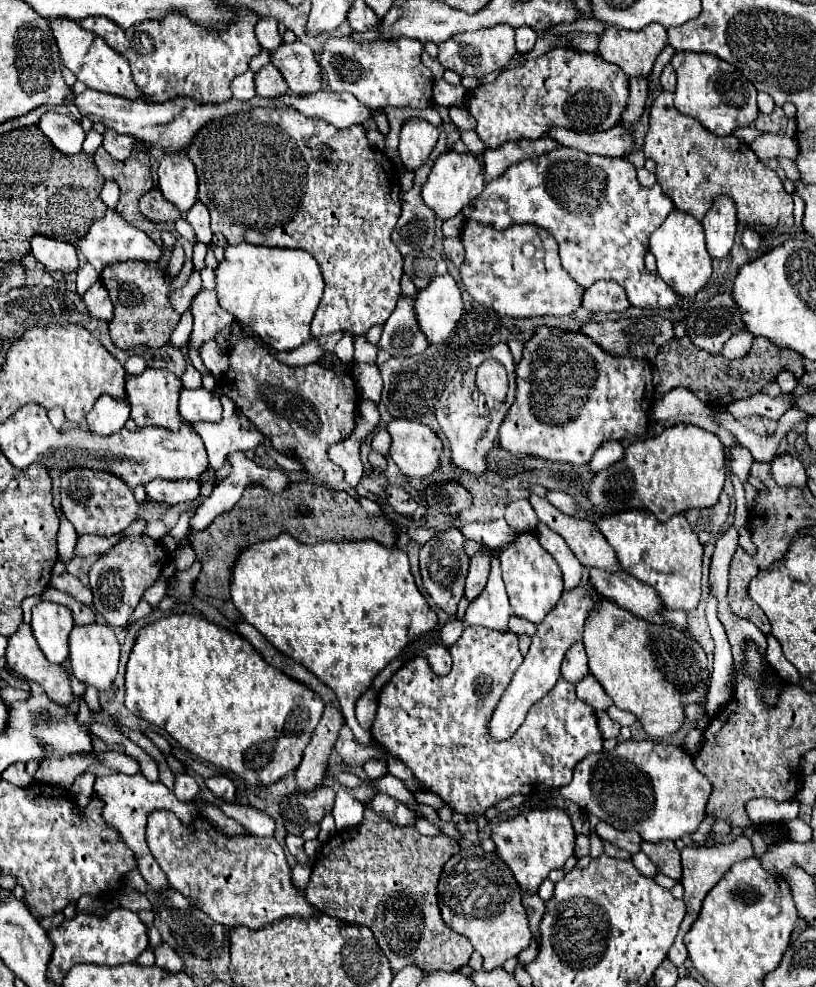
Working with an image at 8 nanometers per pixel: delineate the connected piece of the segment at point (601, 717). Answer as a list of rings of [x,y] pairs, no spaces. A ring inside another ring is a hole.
[[[596,713],[598,715],[598,725],[600,725],[600,731],[602,731],[602,737],[618,737],[620,735],[620,725],[614,723],[608,713]]]

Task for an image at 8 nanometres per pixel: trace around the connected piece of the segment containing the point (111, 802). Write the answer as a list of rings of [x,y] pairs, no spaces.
[[[96,762],[88,771],[85,771],[97,775],[94,791],[106,803],[104,809],[102,809],[102,815],[104,815],[106,823],[116,827],[120,831],[124,843],[136,853],[138,869],[140,869],[142,877],[146,879],[146,883],[154,891],[160,891],[162,887],[170,887],[168,879],[164,877],[160,865],[152,857],[152,853],[148,849],[148,843],[146,843],[146,821],[148,821],[148,815],[152,811],[158,811],[158,809],[168,809],[168,811],[176,813],[176,817],[180,817],[180,821],[192,821],[192,817],[200,813],[200,807],[196,803],[182,803],[182,801],[178,801],[176,795],[166,785],[162,785],[160,781],[148,781],[144,775],[126,775],[109,769],[100,762]]]

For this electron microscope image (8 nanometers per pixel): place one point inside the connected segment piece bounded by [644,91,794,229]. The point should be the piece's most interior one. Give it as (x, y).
(693, 166)

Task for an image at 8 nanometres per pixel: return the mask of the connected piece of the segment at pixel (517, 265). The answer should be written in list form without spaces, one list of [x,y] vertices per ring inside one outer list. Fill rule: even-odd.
[[[466,221],[462,243],[466,247],[466,259],[460,265],[462,283],[474,301],[492,307],[496,313],[506,317],[560,317],[576,313],[582,307],[584,289],[566,275],[558,259],[554,237],[538,225],[524,223],[498,231],[478,221]],[[524,243],[534,245],[532,257],[524,257]]]

